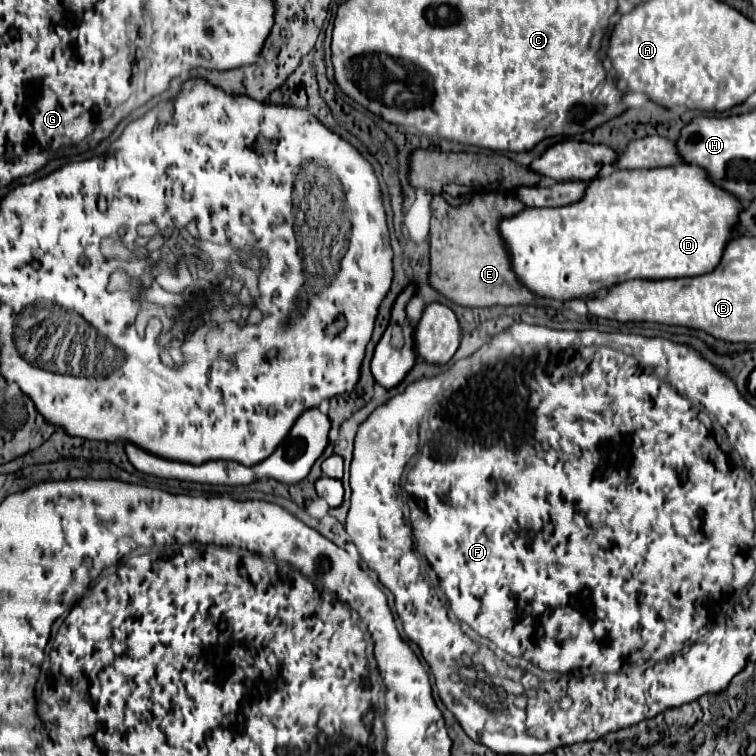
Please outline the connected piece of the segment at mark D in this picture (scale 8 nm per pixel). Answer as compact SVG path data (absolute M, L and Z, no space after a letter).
M682 163L682 165L672 165L672 167L638 169L638 171L618 169L610 175L606 175L606 177L600 175L600 177L588 181L584 197L576 203L570 203L570 205L564 205L564 207L548 207L548 209L524 209L518 215L502 217L500 223L498 223L498 233L502 237L502 243L504 243L508 257L512 261L512 271L514 271L516 279L540 299L556 299L560 303L568 303L568 301L574 301L574 299L586 299L590 295L596 295L600 289L618 285L618 283L628 281L628 279L654 281L654 279L670 279L670 277L696 277L696 275L708 273L710 269L714 269L718 265L718 259L722 257L722 247L730 241L730 237L734 237L730 227L734 227L734 219L738 219L740 209L742 209L742 205L730 193L722 191L720 187L714 187L710 183L710 179L706 179L706 173L700 167L694 167L694 165Z

